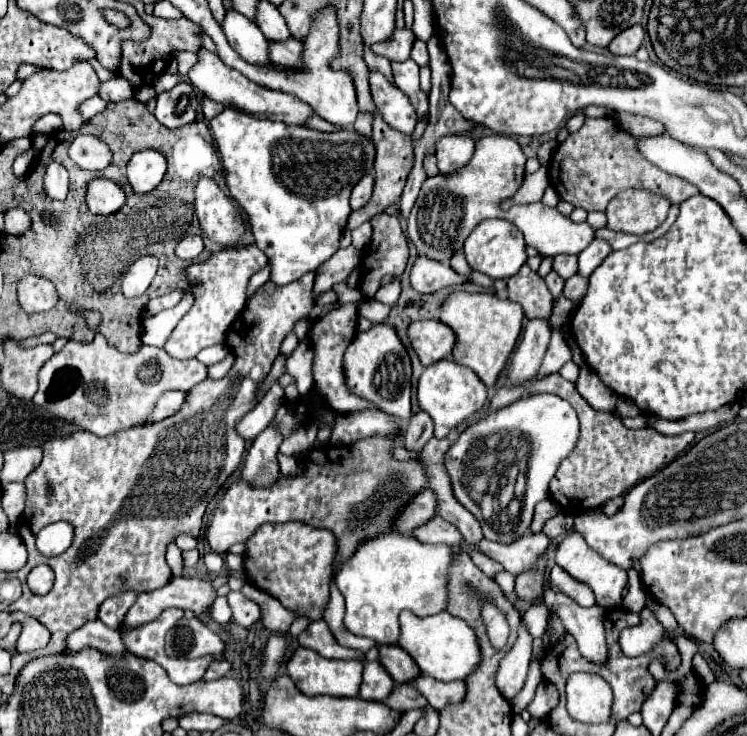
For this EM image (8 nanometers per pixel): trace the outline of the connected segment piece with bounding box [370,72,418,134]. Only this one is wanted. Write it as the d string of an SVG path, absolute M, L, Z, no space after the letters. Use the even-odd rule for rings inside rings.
M370 72L370 92L382 120L402 134L412 134L416 126L416 110L410 98L392 86L380 72Z

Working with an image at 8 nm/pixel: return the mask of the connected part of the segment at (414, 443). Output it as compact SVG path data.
M418 412L408 420L406 432L404 432L404 448L408 452L416 452L420 454L422 448L426 446L426 442L432 438L434 432L434 422L428 414Z

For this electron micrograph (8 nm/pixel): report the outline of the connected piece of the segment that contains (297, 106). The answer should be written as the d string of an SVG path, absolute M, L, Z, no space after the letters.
M200 48L196 52L196 56L198 56L198 62L188 72L192 86L196 86L204 96L212 98L214 102L220 102L222 106L232 106L232 108L244 110L250 116L266 118L266 120L274 120L274 122L284 122L284 124L304 124L304 120L314 114L312 108L306 106L304 102L300 102L298 98L292 98L290 94L268 90L268 88L262 88L262 86L250 82L244 74L226 66L218 58L218 54L214 54L206 48Z

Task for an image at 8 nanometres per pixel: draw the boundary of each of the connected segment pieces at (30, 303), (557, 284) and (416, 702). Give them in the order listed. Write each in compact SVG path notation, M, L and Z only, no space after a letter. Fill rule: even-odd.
M27 275L19 281L17 296L26 312L44 312L54 308L58 302L56 288L48 280L36 275Z
M550 272L550 274L546 276L546 286L548 286L548 290L550 290L552 298L554 298L554 300L558 300L558 298L562 296L564 280L562 280L562 278L560 278L556 272Z
M404 682L404 684L394 686L392 694L384 700L384 704L396 712L406 712L412 708L424 708L428 702L412 684Z

